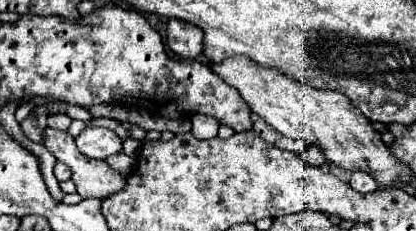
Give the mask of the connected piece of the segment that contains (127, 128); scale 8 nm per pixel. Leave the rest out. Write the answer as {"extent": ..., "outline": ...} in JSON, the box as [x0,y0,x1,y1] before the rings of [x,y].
{"extent":[89,118,147,140],"outline":[[[93,118],[89,124],[93,126],[105,126],[113,132],[117,132],[121,136],[121,140],[125,138],[135,138],[135,140],[143,140],[147,136],[147,132],[137,126],[137,124],[129,124],[129,122],[119,122],[119,120],[111,120],[111,118]]]}

